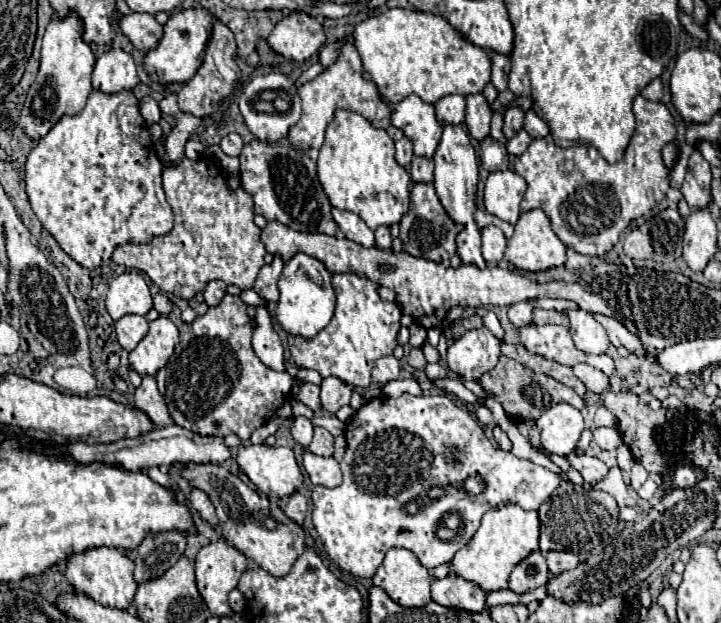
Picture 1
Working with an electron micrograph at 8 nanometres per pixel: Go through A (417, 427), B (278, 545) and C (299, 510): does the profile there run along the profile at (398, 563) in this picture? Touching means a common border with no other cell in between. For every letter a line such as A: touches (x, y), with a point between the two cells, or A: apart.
A: touches (406, 549)
B: apart
C: apart

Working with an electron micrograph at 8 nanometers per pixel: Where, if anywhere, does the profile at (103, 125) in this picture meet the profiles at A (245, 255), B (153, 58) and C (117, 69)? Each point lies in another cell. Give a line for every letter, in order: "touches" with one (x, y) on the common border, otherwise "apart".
A: touches (156, 236)
B: apart
C: touches (112, 93)

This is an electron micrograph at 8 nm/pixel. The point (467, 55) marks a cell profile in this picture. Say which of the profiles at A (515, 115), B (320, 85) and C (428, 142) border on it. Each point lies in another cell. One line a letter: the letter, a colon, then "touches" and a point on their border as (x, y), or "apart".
A: apart
B: touches (364, 70)
C: touches (406, 97)

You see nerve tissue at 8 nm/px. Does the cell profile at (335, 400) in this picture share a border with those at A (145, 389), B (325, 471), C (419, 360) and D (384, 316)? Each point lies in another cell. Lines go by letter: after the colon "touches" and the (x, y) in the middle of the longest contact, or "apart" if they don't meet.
A: apart
B: apart
C: apart
D: touches (340, 379)

